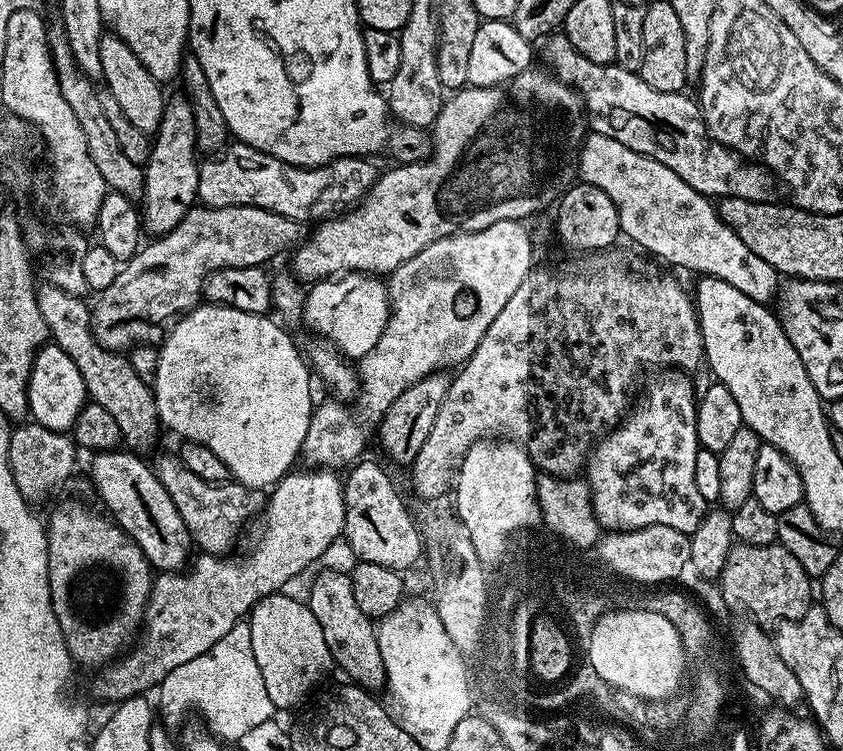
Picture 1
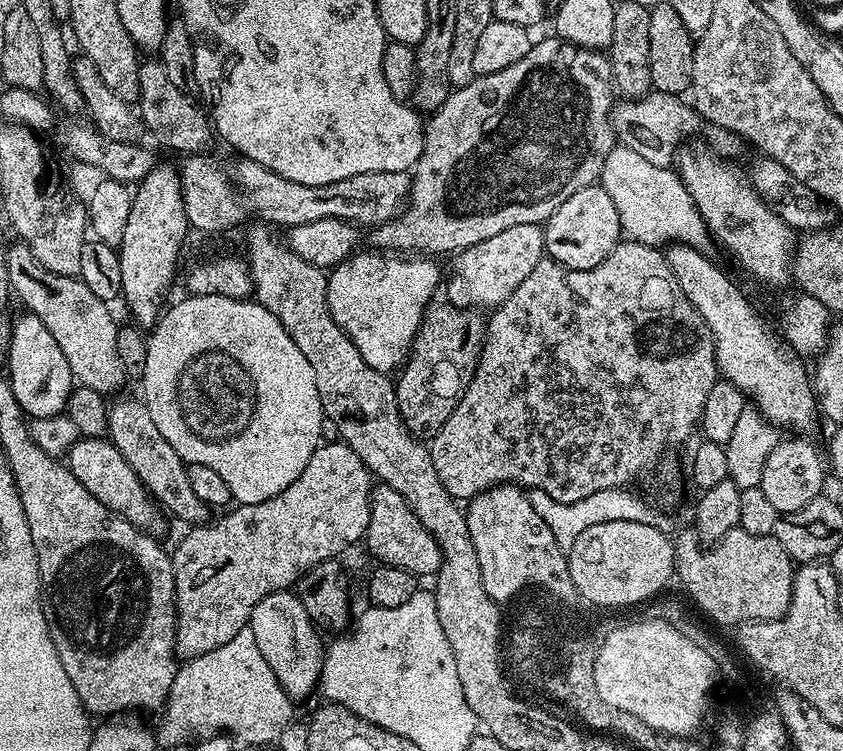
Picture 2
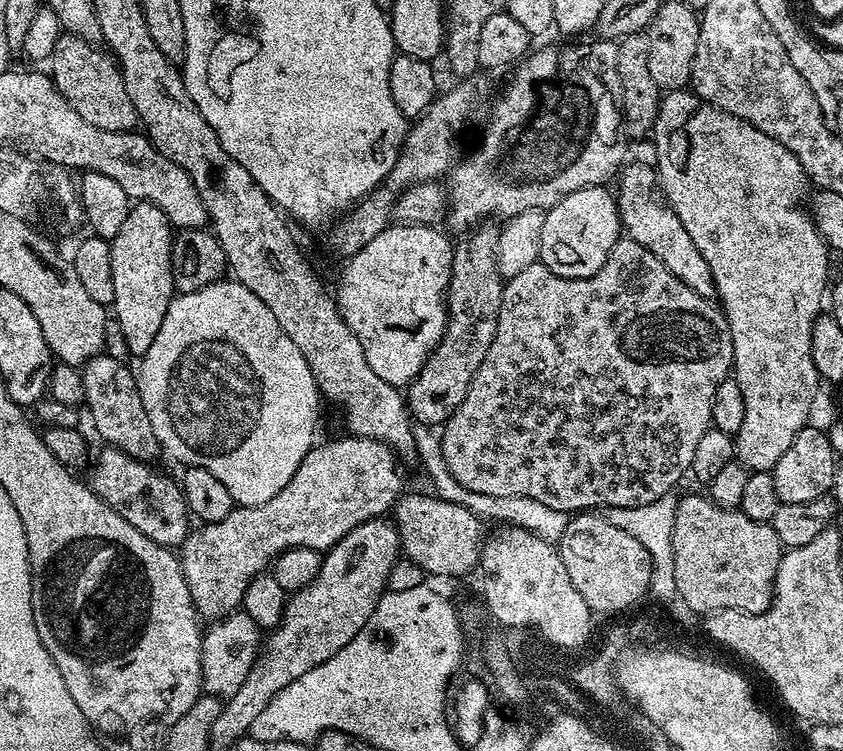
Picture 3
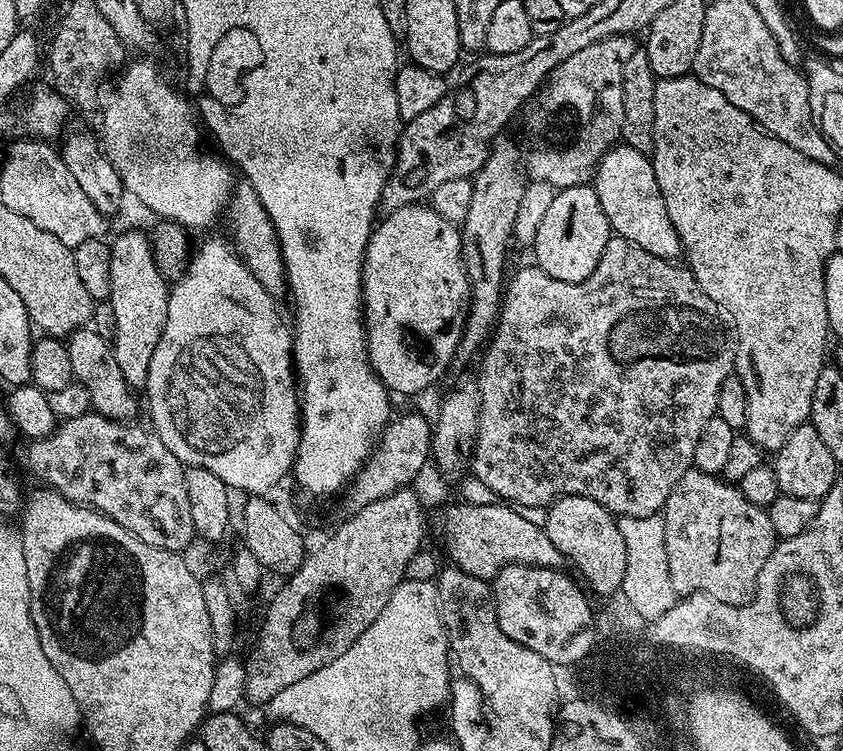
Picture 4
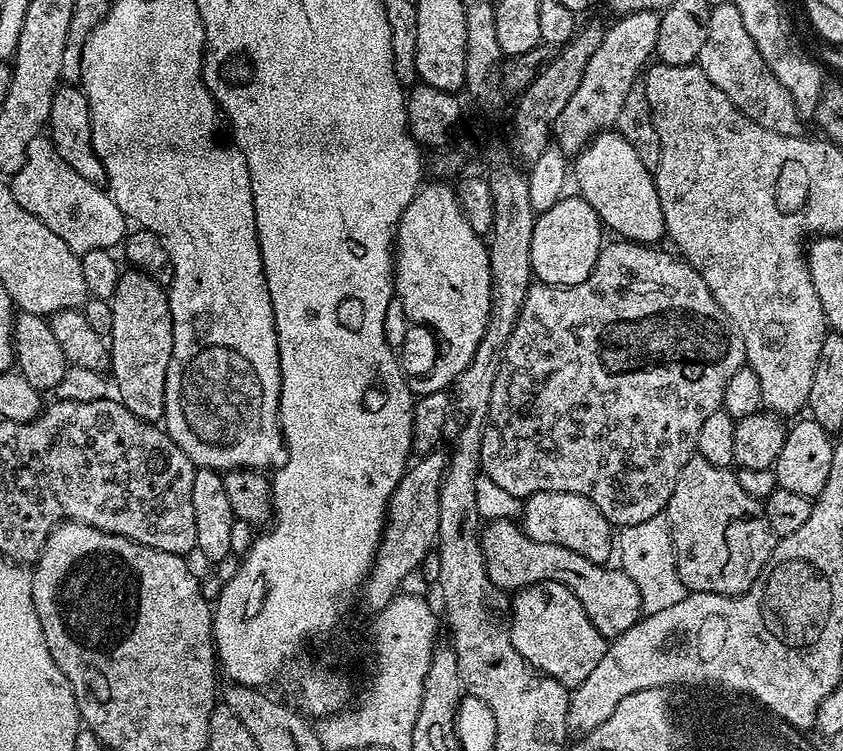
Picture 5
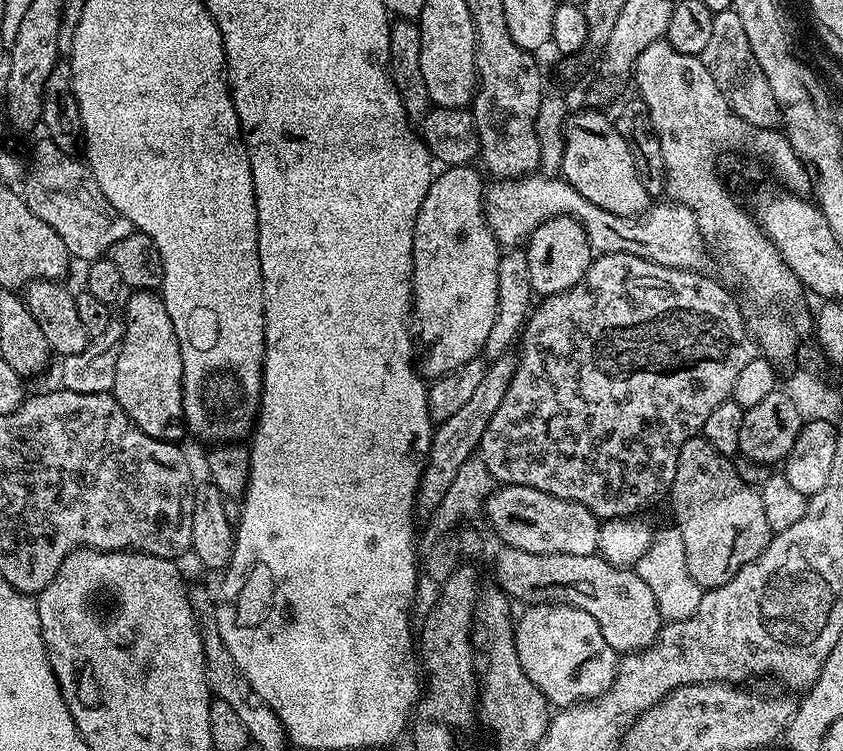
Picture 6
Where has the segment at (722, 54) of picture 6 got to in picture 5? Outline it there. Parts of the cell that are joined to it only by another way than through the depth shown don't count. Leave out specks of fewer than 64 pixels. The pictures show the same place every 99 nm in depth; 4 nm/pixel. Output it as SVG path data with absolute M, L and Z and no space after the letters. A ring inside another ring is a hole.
M726 2L712 9L698 67L706 74L706 78L710 78L710 82L714 82L714 86L718 86L718 90L722 90L722 94L726 94L726 98L730 98L730 102L734 102L738 111L758 122L758 126L766 126L766 130L774 130L774 134L805 135L805 121L790 90L786 90L786 86L774 78L762 54L758 54L754 38L750 38L750 34L746 34L746 26L742 26L742 14L738 14L738 6Z

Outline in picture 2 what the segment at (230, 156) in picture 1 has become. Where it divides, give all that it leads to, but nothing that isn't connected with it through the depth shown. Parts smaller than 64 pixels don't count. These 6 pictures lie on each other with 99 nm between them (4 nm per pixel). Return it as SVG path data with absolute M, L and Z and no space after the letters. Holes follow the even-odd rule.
M189 155L185 159L188 161L178 168L186 218L189 225L200 232L228 232L232 224L242 223L247 216L256 216L252 218L269 226L284 224L285 229L318 222L318 218L350 220L360 226L385 224L400 215L410 187L408 172L354 174L354 178L342 178L342 182L330 182L326 186L302 186L253 160L237 159L237 164L227 172L210 157Z

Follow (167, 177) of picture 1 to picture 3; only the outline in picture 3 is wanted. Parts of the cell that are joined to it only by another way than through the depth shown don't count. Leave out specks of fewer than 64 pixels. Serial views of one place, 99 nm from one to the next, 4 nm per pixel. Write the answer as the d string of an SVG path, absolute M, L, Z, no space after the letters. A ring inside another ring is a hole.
M136 202L129 207L122 230L118 230L116 237L110 241L110 267L114 278L111 307L116 311L114 318L118 326L122 326L128 351L136 358L150 350L176 292L172 277L173 239L174 229L168 215L156 204Z

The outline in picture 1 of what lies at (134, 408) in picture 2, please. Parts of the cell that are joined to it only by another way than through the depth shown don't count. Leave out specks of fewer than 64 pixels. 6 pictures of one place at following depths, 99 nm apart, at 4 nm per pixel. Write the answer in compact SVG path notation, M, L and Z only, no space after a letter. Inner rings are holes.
M176 454L158 457L154 460L154 467L158 482L166 486L166 494L170 494L174 506L178 506L178 514L182 514L182 522L186 522L186 530L192 536L193 545L209 556L231 553L240 531L242 536L250 521L260 515L266 503L265 493L255 488L235 482L211 484L198 478L198 474L188 469Z

